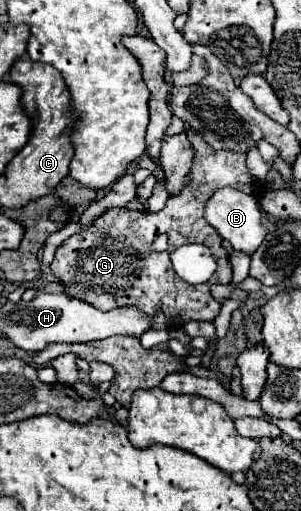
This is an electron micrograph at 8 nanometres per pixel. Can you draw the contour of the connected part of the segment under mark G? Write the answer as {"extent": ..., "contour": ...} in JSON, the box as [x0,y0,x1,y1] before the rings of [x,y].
{"extent":[51,131,251,329],"contour":[[[189,131],[187,137],[195,147],[195,161],[193,161],[193,167],[189,171],[191,179],[185,183],[185,187],[179,193],[175,193],[167,199],[167,205],[159,213],[131,211],[131,209],[109,209],[107,213],[103,213],[95,221],[95,231],[85,231],[85,233],[73,235],[73,237],[65,239],[63,245],[55,251],[51,271],[53,271],[55,277],[59,277],[59,283],[65,287],[67,297],[87,301],[89,305],[93,305],[99,311],[111,311],[115,307],[137,307],[139,311],[143,311],[149,317],[155,317],[161,311],[167,317],[169,325],[175,327],[175,329],[183,329],[181,325],[185,325],[189,321],[213,321],[219,315],[221,303],[217,303],[211,297],[209,287],[207,287],[207,293],[203,293],[195,285],[189,285],[187,281],[177,277],[175,271],[173,271],[169,255],[161,255],[161,253],[153,251],[153,241],[161,233],[167,233],[169,235],[169,251],[175,251],[177,247],[181,247],[185,243],[203,243],[205,247],[211,249],[213,257],[217,261],[217,271],[213,273],[213,277],[209,279],[207,285],[213,285],[213,283],[227,285],[227,283],[231,283],[231,263],[229,263],[227,251],[221,247],[223,239],[203,219],[203,209],[205,209],[205,201],[211,197],[211,193],[217,187],[229,185],[229,181],[249,181],[249,191],[251,191],[251,177],[249,177],[247,167],[245,167],[245,155],[229,153],[229,151],[213,153],[213,149],[209,149],[209,145],[205,145],[205,141],[199,133]]]}

